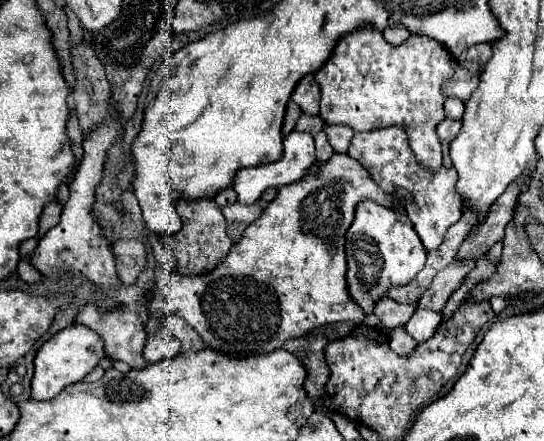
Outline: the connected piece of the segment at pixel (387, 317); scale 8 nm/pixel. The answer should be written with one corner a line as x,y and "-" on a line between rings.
384,296
374,304
374,314
378,316
380,324
388,330
396,326
404,326
414,314
414,310
416,310
416,304
400,304
388,296

